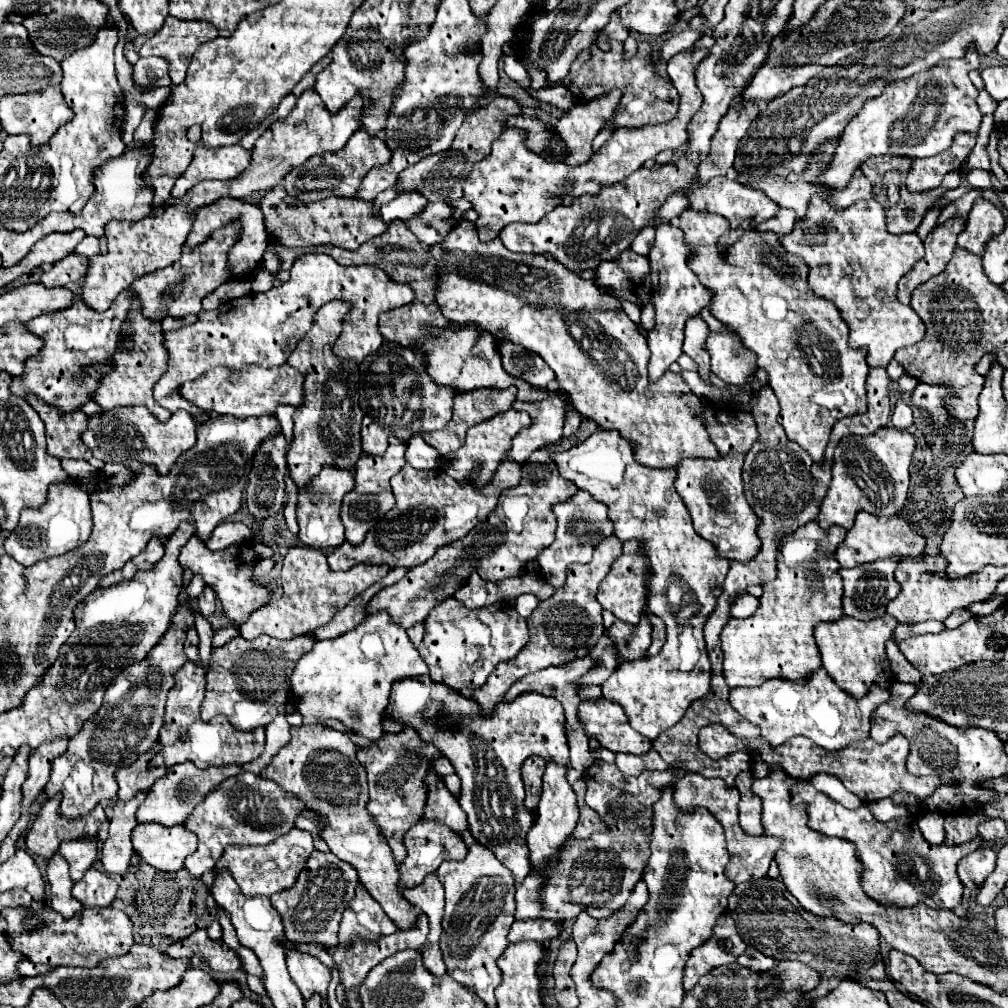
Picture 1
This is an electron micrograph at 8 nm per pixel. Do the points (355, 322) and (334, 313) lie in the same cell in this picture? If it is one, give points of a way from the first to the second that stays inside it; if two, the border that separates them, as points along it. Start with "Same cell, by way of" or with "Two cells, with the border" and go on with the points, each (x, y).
Two cells, with the border (311, 328), (316, 312), (324, 304), (332, 300), (348, 301), (350, 309), (345, 317), (345, 322), (341, 327), (341, 334), (336, 344)

